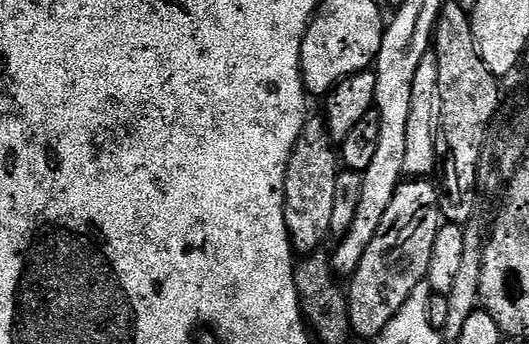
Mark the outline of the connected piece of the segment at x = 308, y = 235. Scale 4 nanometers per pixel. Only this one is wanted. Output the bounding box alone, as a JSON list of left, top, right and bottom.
[284,115,342,257]

